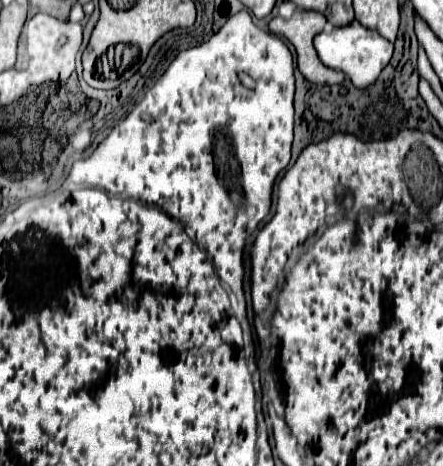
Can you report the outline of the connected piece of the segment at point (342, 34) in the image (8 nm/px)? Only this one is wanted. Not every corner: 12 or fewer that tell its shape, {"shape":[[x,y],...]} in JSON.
{"shape":[[358,21],[314,39],[320,61],[370,87],[392,43]]}

